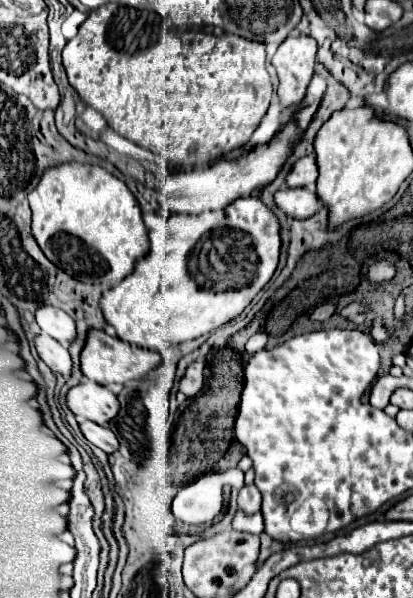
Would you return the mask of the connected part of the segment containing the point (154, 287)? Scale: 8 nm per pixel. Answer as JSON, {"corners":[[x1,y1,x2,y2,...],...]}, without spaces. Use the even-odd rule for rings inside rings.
{"corners":[[257,194,239,198,223,210,201,212,197,216,173,214,169,218,169,246,165,242,153,242,149,254,135,264,133,274,101,296,103,318,115,328,119,340,137,348,159,350,163,342,181,344,195,340,243,314,255,294,271,280,279,262,279,248,279,222],[201,248,219,248,219,258,229,258,225,268,237,268,239,262,235,258,241,258,245,284,237,290,221,292,201,288,197,276,189,274,189,266,203,266,203,260,211,262,211,256,205,256,209,250]]}

